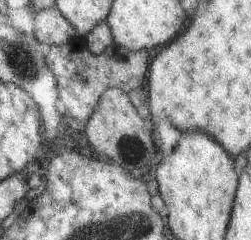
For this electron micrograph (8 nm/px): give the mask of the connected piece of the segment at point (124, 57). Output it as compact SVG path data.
M70 44L52 46L45 59L48 67L54 73L54 77L56 77L62 111L81 121L88 121L104 91L120 88L128 94L137 90L138 87L142 88L151 63L148 50L128 51L122 47L116 47L114 44L100 54L92 54L84 47L73 49Z

